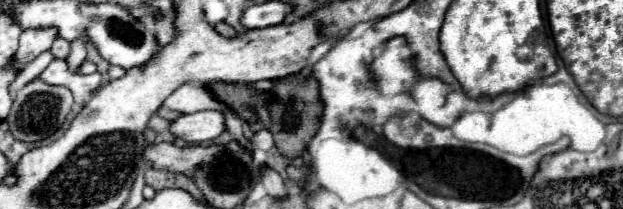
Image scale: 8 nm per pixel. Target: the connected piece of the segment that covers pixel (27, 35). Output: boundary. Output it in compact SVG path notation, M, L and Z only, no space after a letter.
M50 26L50 28L30 28L30 30L24 30L20 34L20 48L16 52L16 68L22 70L28 62L32 62L38 54L42 54L44 50L50 50L56 34L58 34L58 28L54 30L56 26Z

